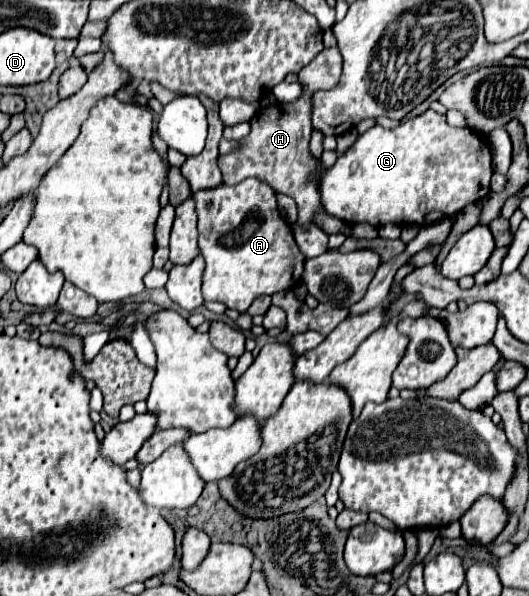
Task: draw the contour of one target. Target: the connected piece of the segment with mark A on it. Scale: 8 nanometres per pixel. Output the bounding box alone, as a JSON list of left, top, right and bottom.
[192,178,306,312]

